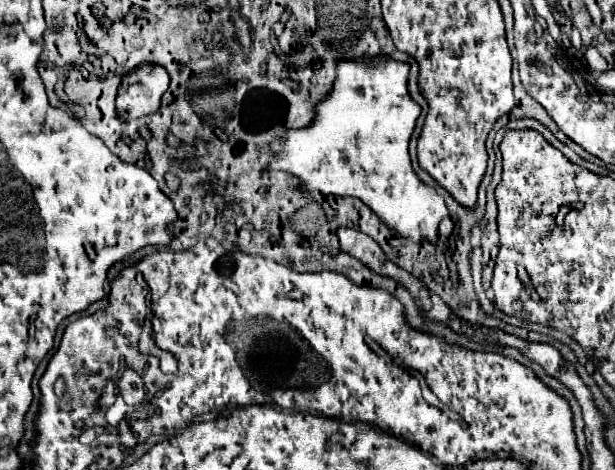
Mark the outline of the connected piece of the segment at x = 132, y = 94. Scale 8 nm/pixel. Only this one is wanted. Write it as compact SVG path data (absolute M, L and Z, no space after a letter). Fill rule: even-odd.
M144 63L144 65L140 65L136 71L134 71L134 77L130 79L130 73L128 73L128 77L124 77L124 81L122 81L122 89L118 91L118 113L122 115L122 108L126 111L126 120L132 120L137 119L139 117L145 116L145 115L151 115L152 113L155 113L161 104L161 98L164 94L164 91L168 89L168 85L170 85L170 77L168 77L168 71L164 69L164 67L160 67L160 65L152 65L152 63ZM140 77L150 77L148 81L150 81L150 85L144 85L144 81L142 83L133 83L130 84L130 81L132 79L140 79Z

